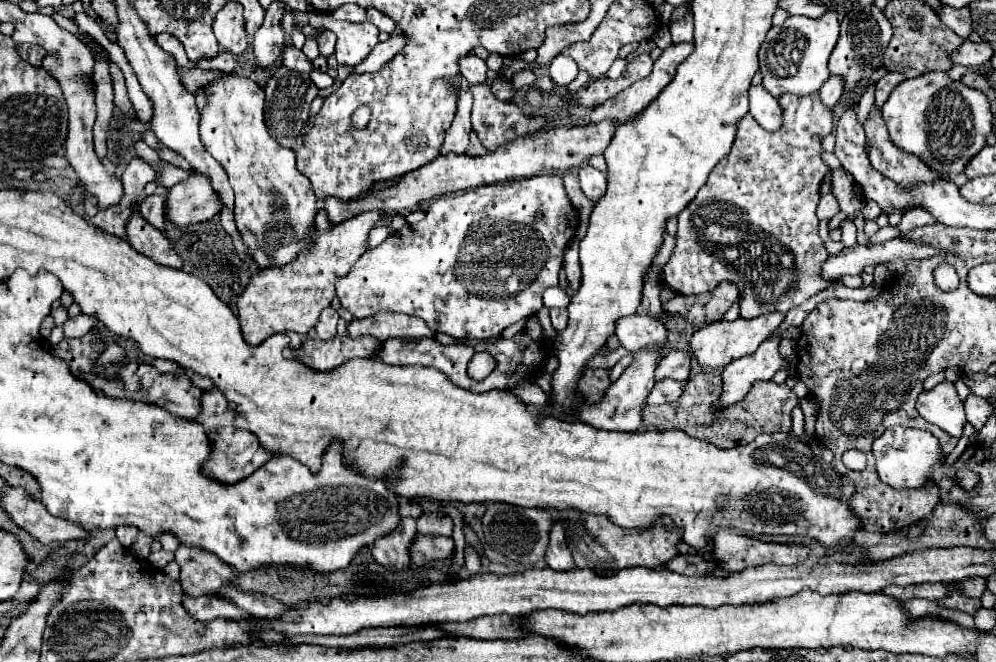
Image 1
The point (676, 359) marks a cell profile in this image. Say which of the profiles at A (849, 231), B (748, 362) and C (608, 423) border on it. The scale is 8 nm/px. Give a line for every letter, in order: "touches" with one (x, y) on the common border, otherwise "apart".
A: apart
B: apart
C: touches (656, 367)

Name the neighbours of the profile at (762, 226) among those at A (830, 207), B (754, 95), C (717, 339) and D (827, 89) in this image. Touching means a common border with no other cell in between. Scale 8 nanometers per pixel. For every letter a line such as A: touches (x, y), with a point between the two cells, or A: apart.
A: touches (816, 209)
B: touches (765, 128)
C: touches (763, 314)
D: touches (823, 102)

